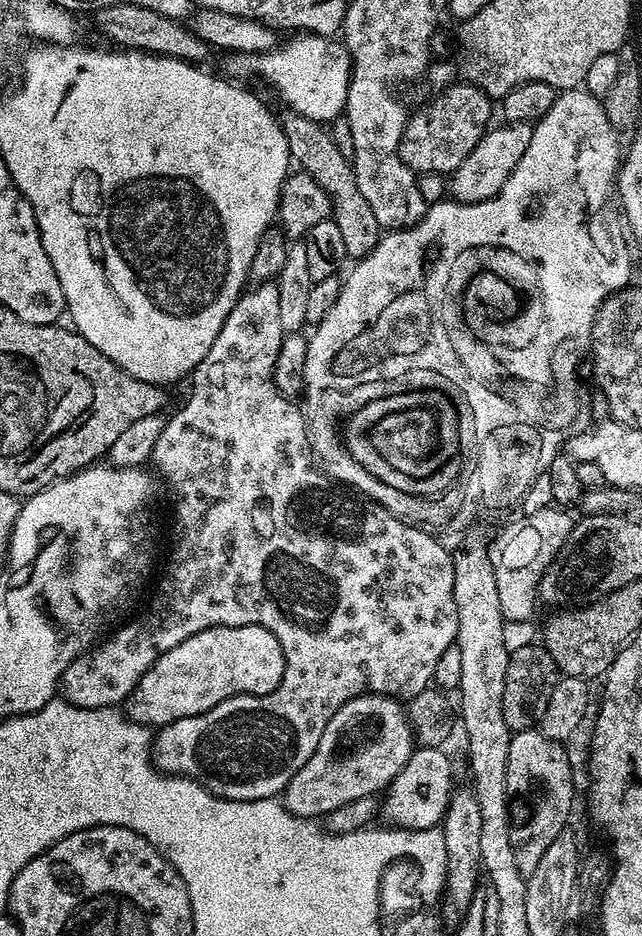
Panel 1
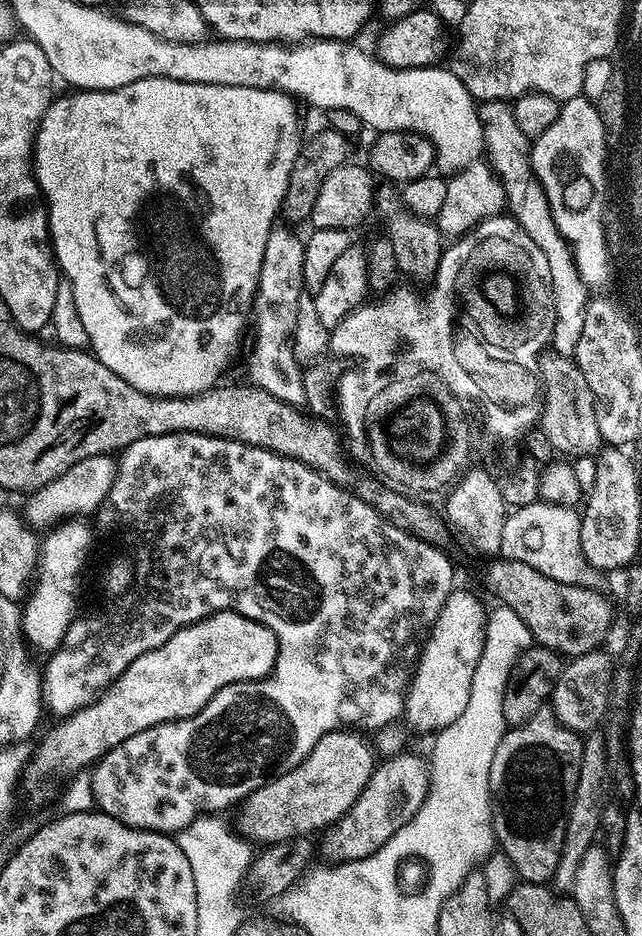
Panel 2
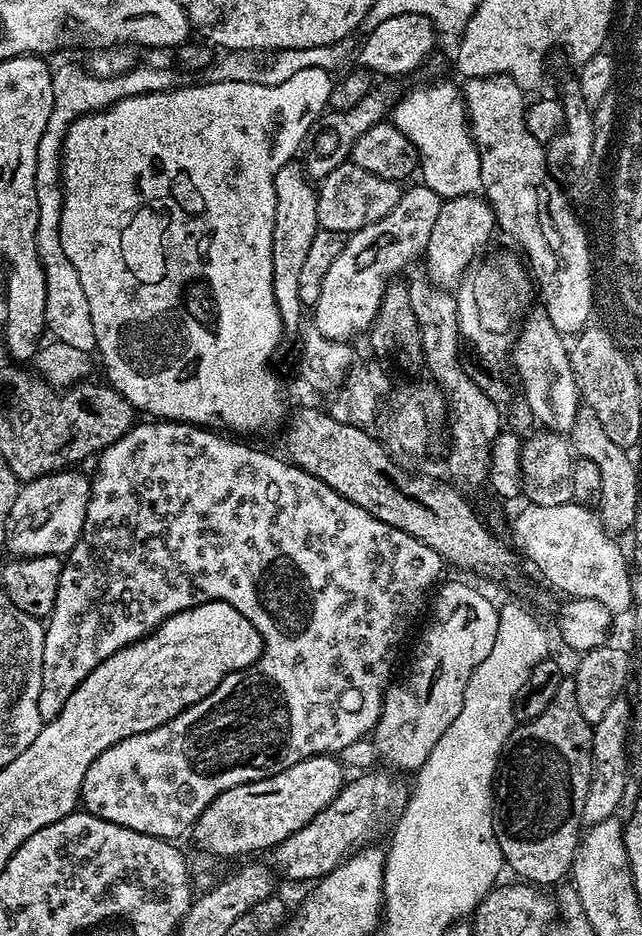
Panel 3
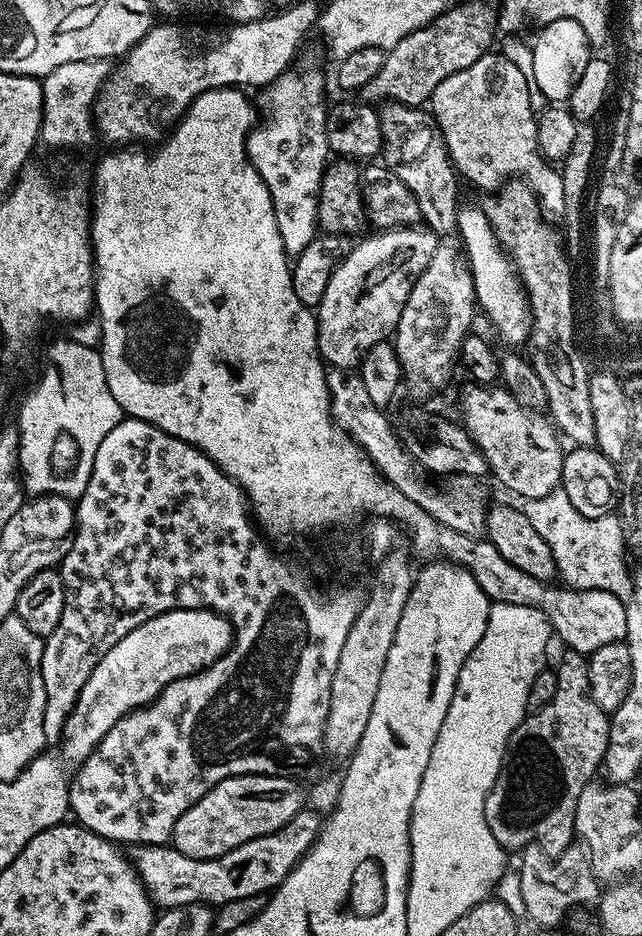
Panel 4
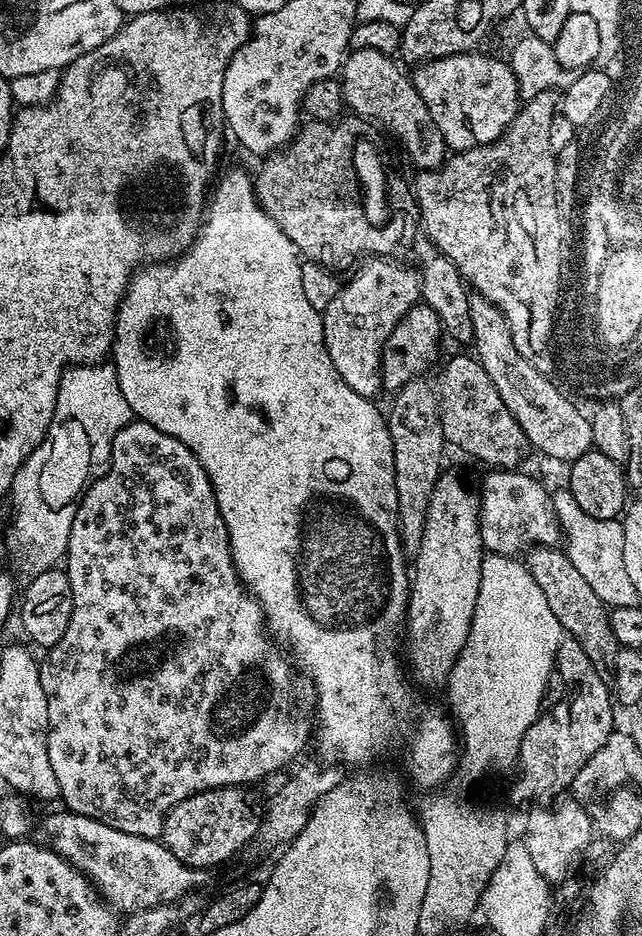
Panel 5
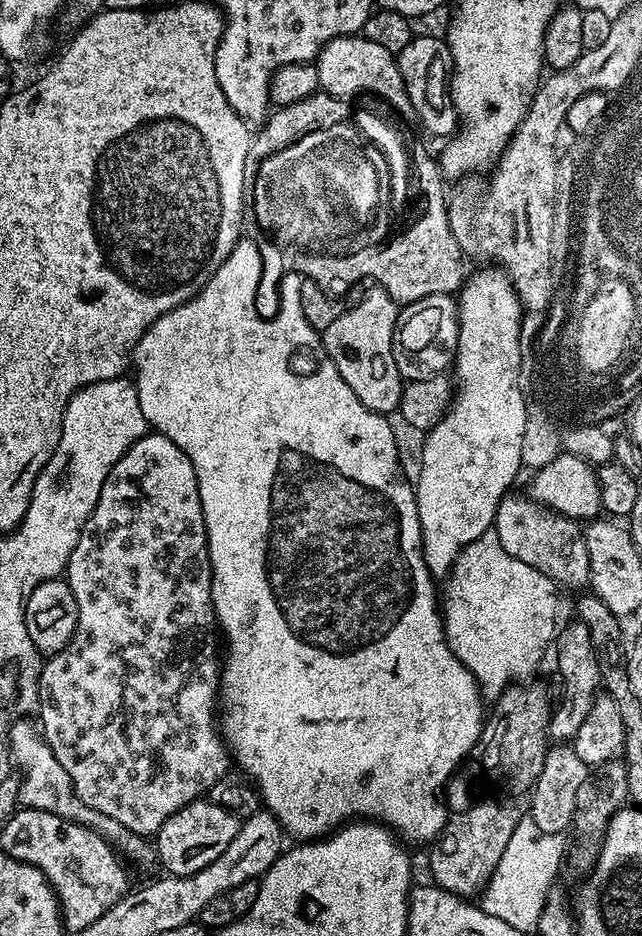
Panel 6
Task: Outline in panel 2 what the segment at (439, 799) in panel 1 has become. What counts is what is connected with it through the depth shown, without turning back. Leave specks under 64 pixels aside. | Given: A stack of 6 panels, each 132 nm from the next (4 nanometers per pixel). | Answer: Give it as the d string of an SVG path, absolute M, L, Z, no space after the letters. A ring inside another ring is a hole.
M412 750L381 759L354 806L350 806L347 814L323 833L324 852L329 861L361 860L386 846L386 842L390 842L390 838L394 838L394 834L418 814L422 802L426 802L430 785L432 770L429 761L415 756Z

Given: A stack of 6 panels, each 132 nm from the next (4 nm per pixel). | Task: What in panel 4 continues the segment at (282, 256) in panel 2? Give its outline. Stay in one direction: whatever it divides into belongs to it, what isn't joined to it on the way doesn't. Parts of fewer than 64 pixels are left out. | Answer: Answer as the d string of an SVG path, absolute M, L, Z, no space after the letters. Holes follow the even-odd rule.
M304 68L301 72L289 70L273 84L267 85L266 90L261 91L259 96L262 119L248 133L248 156L258 170L262 182L266 182L266 190L270 190L274 218L278 222L278 234L282 234L282 246L289 258L295 258L302 254L302 250L306 250L306 246L310 246L312 239L318 235L320 186L330 164L328 122L325 119L325 109L319 108L319 104L324 100L324 76L316 68Z

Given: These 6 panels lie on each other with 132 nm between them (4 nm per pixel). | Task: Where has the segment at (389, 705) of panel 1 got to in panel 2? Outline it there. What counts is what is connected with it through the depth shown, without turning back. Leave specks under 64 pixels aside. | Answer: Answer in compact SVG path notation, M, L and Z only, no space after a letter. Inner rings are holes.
M356 730L326 734L294 770L254 790L239 805L239 831L251 841L261 840L261 845L267 846L331 828L347 814L350 806L354 806L378 763L373 745L360 736L363 735Z

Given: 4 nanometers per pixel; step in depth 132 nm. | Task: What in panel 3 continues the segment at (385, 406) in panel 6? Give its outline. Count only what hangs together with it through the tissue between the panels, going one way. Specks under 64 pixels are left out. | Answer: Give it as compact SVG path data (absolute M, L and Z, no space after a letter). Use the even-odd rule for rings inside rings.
M416 182L413 188L405 187L400 193L400 200L378 222L347 237L342 254L330 266L326 278L322 281L322 294L314 309L314 327L331 340L351 341L351 336L359 332L367 333L376 322L376 315L382 302L382 294L388 281L399 277L400 271L407 264L423 257L428 251L430 226L438 218L442 201L434 190L422 182Z

